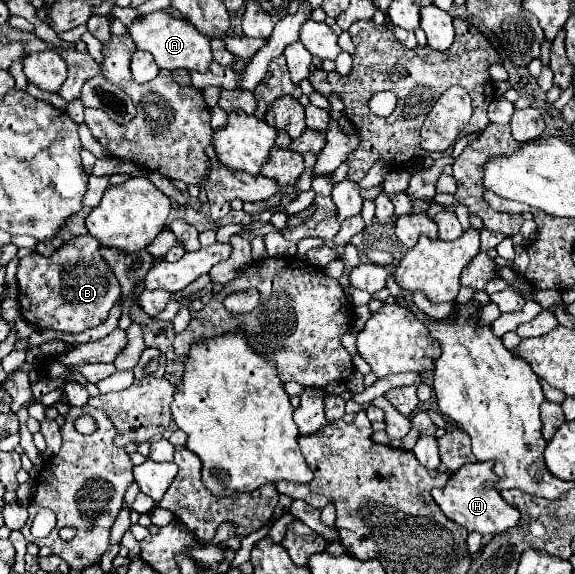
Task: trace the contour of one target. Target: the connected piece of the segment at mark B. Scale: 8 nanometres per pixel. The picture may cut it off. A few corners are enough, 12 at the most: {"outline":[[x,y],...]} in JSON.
{"outline":[[100,242],[32,252],[16,278],[22,316],[84,332],[108,318],[120,282]]}

